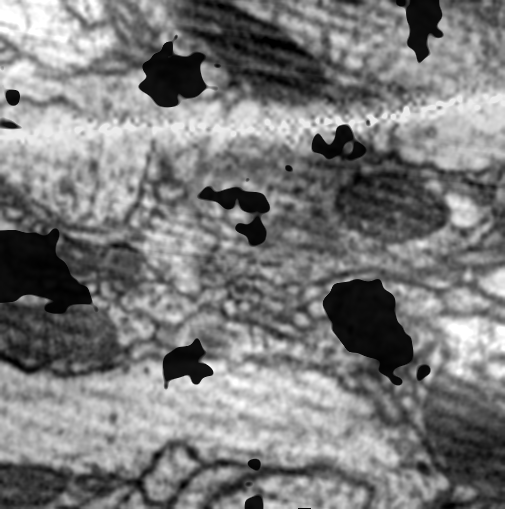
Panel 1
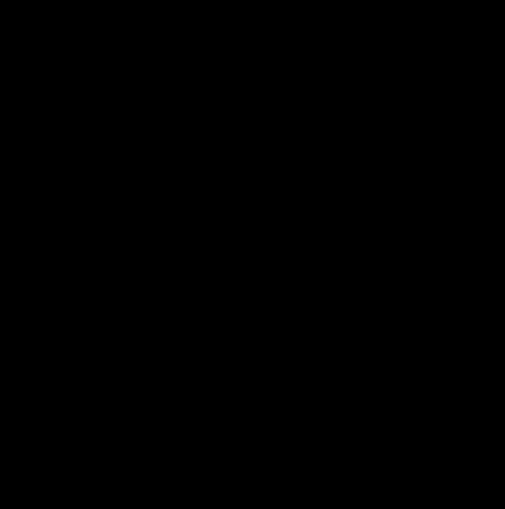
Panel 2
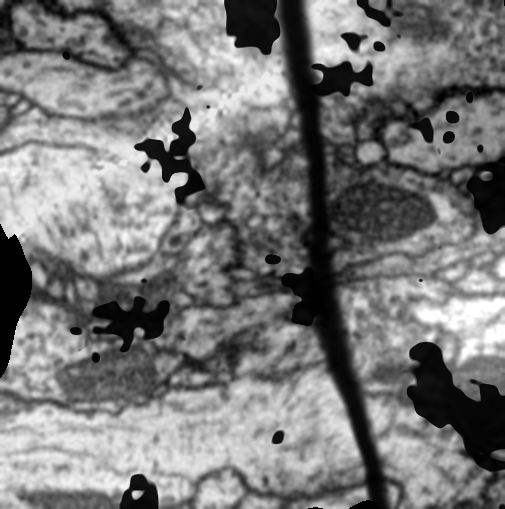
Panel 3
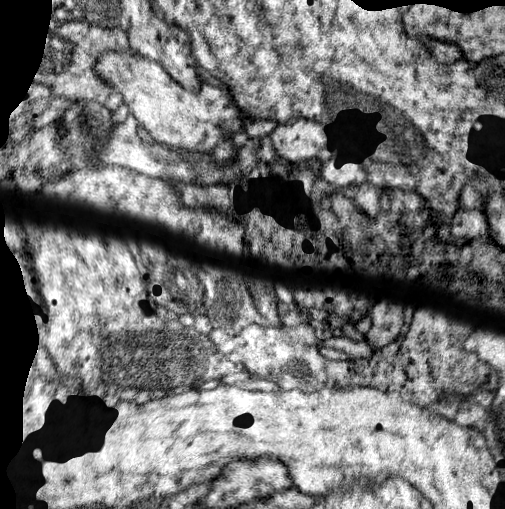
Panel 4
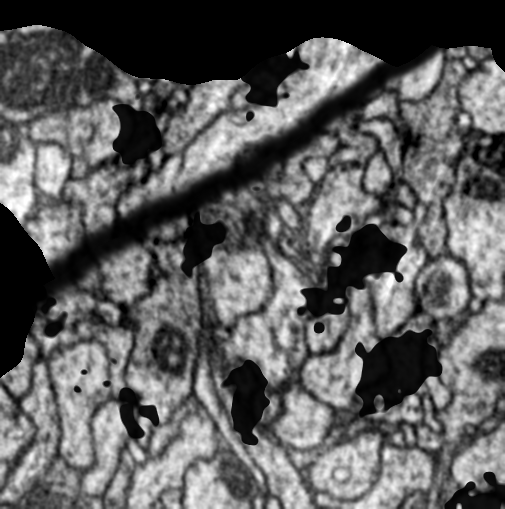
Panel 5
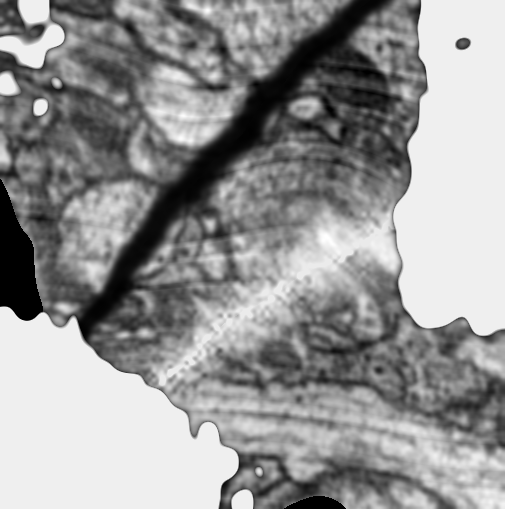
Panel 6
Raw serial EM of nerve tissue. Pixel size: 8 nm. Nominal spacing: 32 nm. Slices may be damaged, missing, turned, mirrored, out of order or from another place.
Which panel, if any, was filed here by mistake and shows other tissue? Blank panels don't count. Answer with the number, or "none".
5

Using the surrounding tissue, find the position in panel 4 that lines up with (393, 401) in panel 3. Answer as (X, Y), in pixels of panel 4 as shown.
(442, 422)

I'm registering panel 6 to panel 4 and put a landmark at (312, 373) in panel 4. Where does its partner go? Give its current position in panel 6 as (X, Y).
(295, 361)

